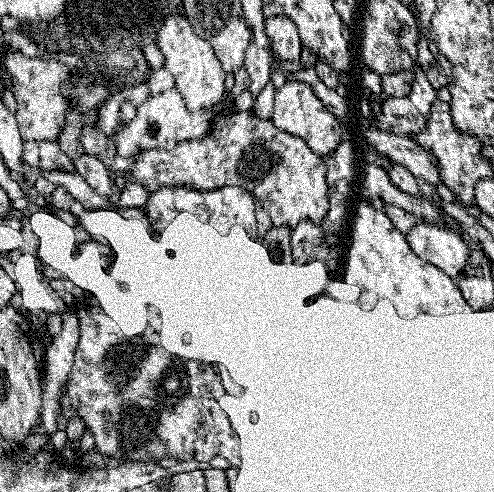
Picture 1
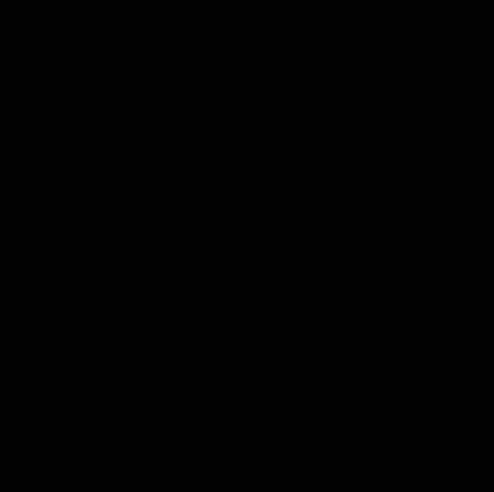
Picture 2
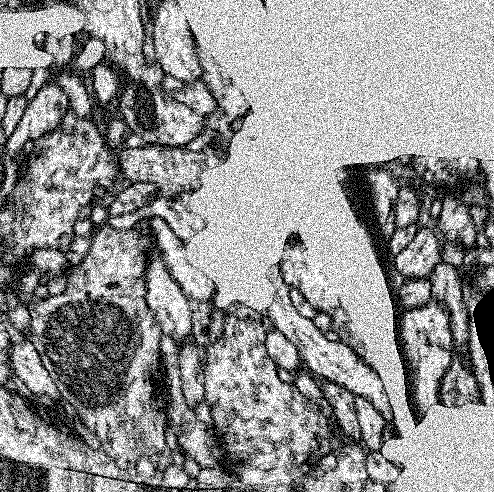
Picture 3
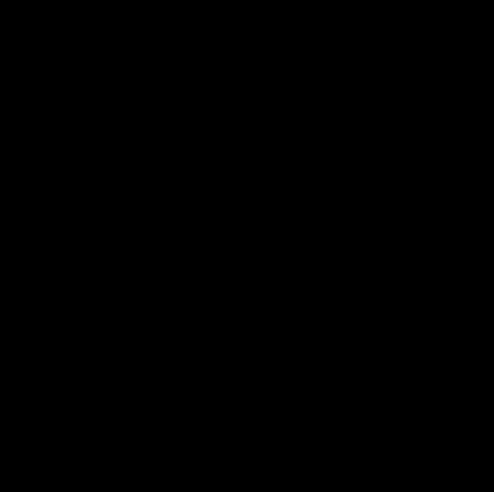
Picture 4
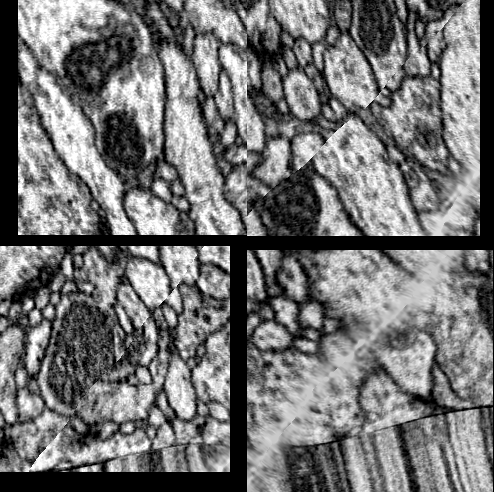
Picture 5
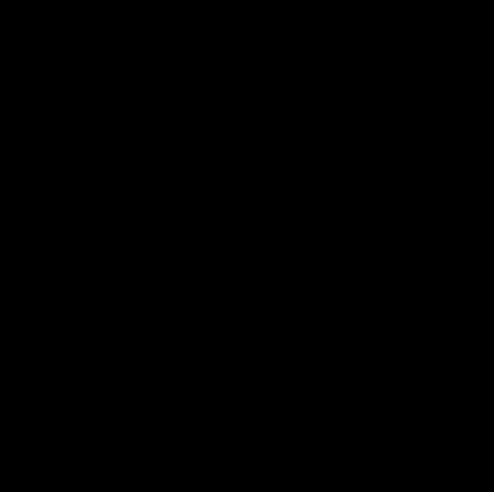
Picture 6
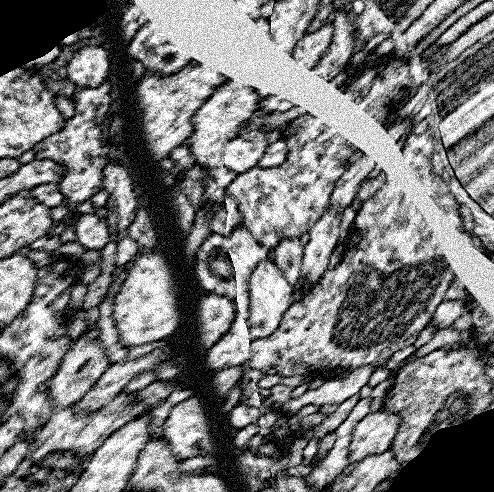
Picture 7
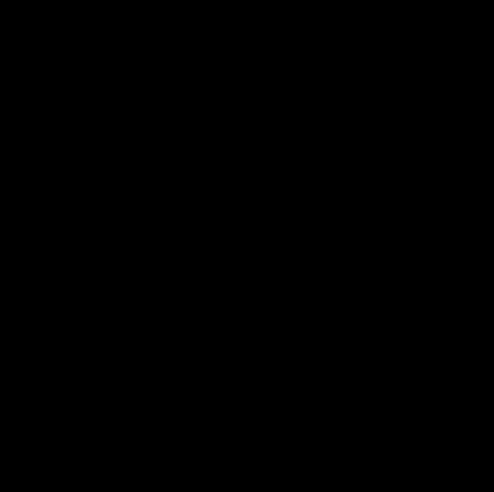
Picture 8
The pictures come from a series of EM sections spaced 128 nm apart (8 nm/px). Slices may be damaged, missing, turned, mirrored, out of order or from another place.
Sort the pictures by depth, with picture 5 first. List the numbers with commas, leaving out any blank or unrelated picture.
5, 3, 7, 1

